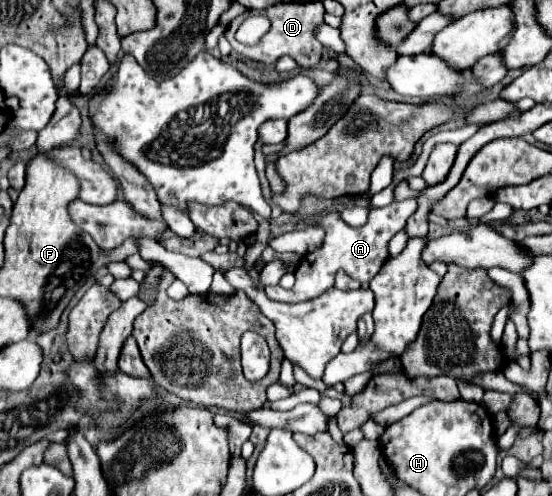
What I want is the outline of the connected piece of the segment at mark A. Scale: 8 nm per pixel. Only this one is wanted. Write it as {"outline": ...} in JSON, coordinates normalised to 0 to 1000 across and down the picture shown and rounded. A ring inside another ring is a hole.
{"outline":[[[755,397],[726,405],[726,409],[708,409],[708,413],[690,417],[690,421],[672,421],[668,446],[661,454],[654,454],[654,458],[632,458],[629,450],[621,450],[611,438],[611,429],[592,429],[578,446],[592,466],[589,486],[574,506],[556,510],[549,518],[549,526],[538,534],[538,542],[534,542],[538,567],[534,567],[531,583],[516,587],[505,575],[480,579],[484,599],[487,603],[527,603],[527,611],[571,603],[571,599],[585,595],[589,587],[603,583],[607,554],[611,554],[614,542],[621,542],[636,563],[647,563],[654,571],[672,567],[672,558],[683,554],[683,546],[690,542],[694,526],[705,518],[705,510],[701,510],[705,482],[730,462],[734,446],[748,433],[748,425],[755,425]]]}

